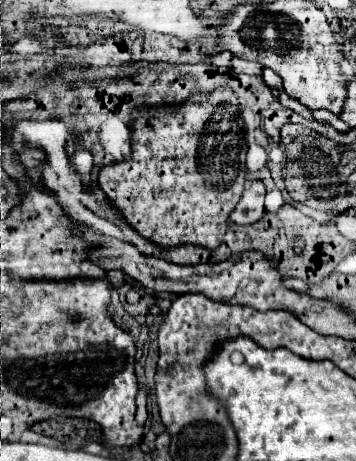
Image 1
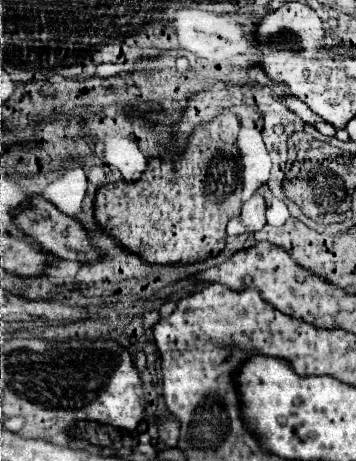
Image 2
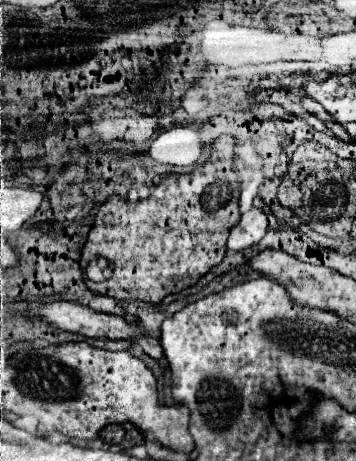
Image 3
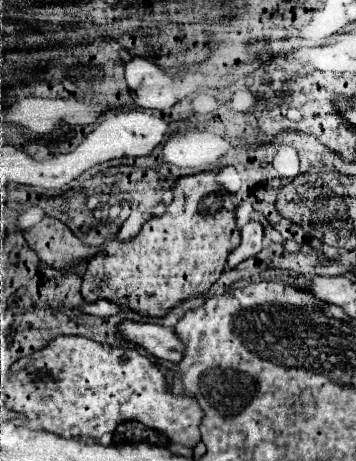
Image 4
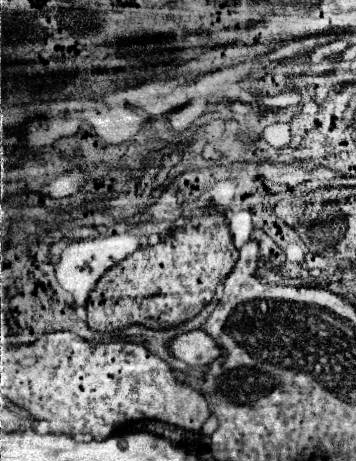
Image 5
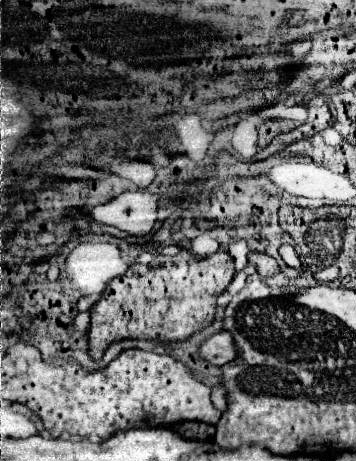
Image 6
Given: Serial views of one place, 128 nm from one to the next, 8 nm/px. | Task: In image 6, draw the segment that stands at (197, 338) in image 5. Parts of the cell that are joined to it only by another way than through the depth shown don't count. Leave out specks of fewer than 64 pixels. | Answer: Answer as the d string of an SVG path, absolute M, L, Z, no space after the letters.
M218 332L218 334L212 334L210 338L206 338L200 348L198 348L198 354L204 362L208 364L214 364L214 366L222 366L230 360L234 360L236 356L236 350L234 350L234 340L228 332Z

